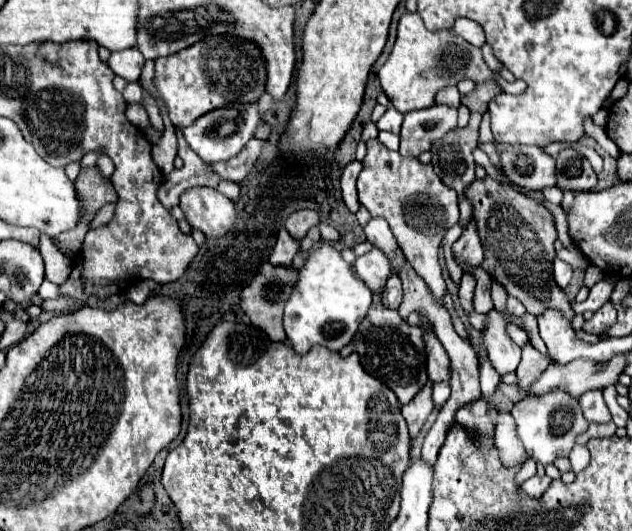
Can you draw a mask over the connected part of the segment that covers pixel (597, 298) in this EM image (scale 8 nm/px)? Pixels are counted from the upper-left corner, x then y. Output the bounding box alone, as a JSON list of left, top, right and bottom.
[572,280,614,313]

